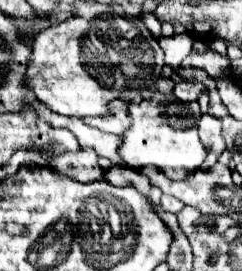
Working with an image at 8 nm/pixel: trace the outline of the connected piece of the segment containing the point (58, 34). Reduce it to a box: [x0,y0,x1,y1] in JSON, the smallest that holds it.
[28,16,118,118]

